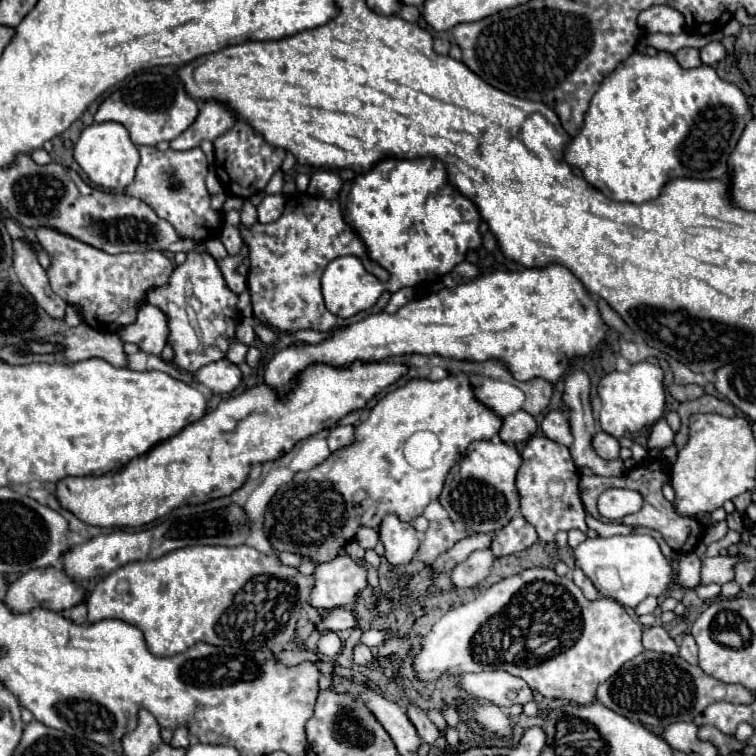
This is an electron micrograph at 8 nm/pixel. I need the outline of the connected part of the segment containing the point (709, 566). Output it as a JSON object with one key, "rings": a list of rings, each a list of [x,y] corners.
{"rings":[[[703,542],[695,548],[695,554],[699,556],[699,560],[703,564],[699,582],[703,586],[707,586],[711,582],[715,582],[715,584],[731,582],[733,580],[733,568],[741,560],[741,556],[715,556],[715,558],[709,558],[709,556],[705,556],[705,550],[707,550],[707,546]]]}

